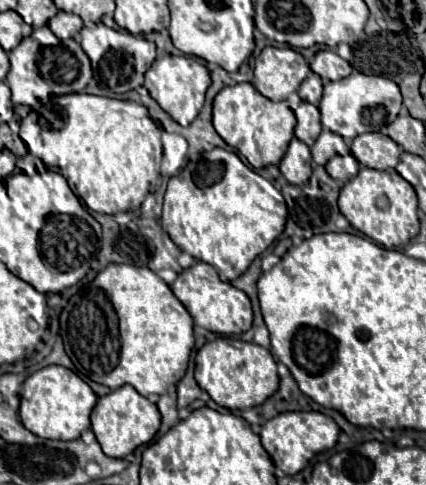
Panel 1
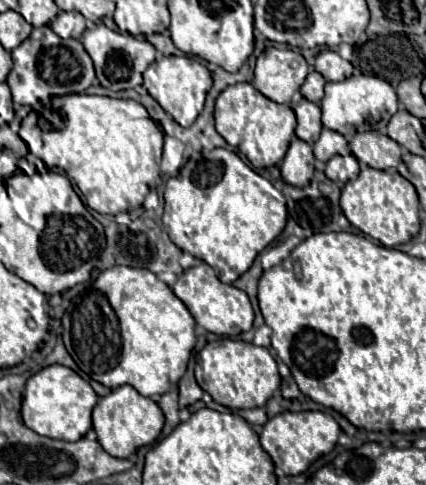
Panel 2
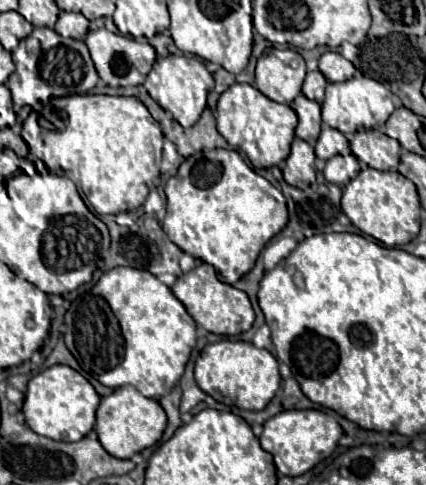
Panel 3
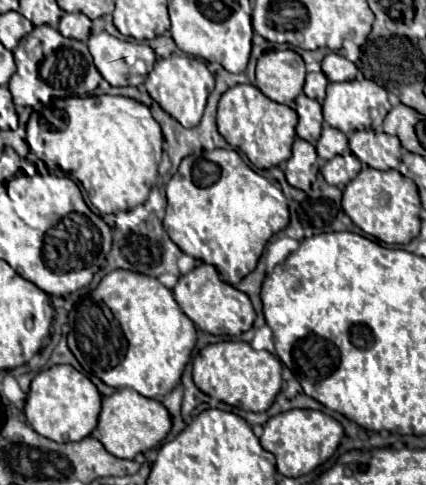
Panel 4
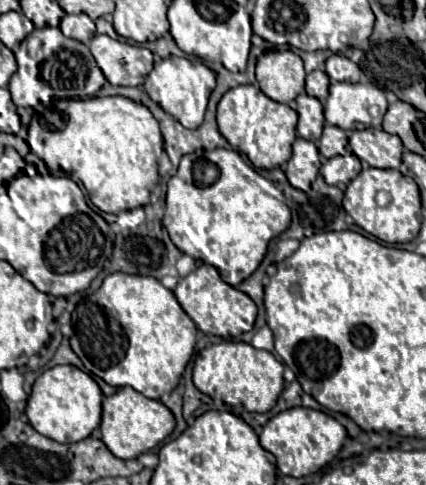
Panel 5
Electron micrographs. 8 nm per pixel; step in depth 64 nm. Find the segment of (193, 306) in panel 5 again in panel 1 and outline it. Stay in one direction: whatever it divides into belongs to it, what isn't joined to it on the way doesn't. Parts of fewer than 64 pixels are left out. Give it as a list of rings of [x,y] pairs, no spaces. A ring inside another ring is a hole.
[[[196,262],[192,268],[186,268],[178,274],[176,282],[172,284],[174,296],[184,304],[188,314],[194,318],[194,322],[210,332],[216,334],[242,334],[252,326],[252,304],[250,298],[234,288],[228,282],[222,282],[218,278],[218,272],[214,266],[206,262]]]

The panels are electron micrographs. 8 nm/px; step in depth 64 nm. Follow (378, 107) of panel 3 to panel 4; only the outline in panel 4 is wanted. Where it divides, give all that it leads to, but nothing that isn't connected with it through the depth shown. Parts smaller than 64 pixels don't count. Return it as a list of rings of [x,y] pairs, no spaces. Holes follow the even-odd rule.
[[[348,80],[348,82],[330,82],[326,100],[322,104],[324,110],[324,122],[328,122],[332,128],[338,128],[345,134],[350,134],[356,130],[372,128],[372,130],[382,130],[382,122],[386,114],[392,110],[388,102],[388,92],[386,88],[378,86],[372,80]]]

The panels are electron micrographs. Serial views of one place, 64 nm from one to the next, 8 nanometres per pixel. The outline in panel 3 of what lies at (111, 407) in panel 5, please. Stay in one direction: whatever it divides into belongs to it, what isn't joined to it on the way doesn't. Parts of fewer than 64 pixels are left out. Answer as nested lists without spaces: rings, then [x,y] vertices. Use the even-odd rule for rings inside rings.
[[[122,386],[116,388],[110,396],[102,398],[98,410],[96,410],[96,434],[104,450],[116,458],[130,458],[136,452],[154,446],[166,428],[166,412],[162,406],[152,400],[142,396],[136,388],[132,386]]]

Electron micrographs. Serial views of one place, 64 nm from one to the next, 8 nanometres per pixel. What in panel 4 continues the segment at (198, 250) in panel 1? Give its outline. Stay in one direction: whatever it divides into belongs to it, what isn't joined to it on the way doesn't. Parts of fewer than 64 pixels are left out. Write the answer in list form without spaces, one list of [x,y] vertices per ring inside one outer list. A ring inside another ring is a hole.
[[[212,150],[210,152],[210,162],[208,160],[196,160],[196,156],[186,156],[184,160],[182,160],[182,164],[180,164],[180,168],[178,168],[178,172],[170,178],[170,182],[166,184],[166,196],[168,196],[168,208],[166,208],[166,218],[163,220],[164,230],[168,232],[168,236],[172,238],[172,242],[184,252],[184,254],[188,254],[188,256],[192,256],[192,258],[198,258],[198,260],[202,260],[202,262],[206,262],[206,264],[212,264],[218,272],[220,272],[220,278],[226,282],[226,284],[232,284],[232,286],[236,286],[246,274],[250,274],[254,268],[256,268],[256,262],[258,262],[258,258],[260,258],[260,254],[262,254],[262,250],[264,250],[264,246],[266,246],[266,242],[274,236],[274,234],[278,234],[282,228],[286,228],[290,222],[290,214],[286,201],[286,197],[283,192],[275,187],[269,180],[266,178],[262,178],[260,174],[256,174],[242,158],[240,158],[240,154],[236,152],[236,150]]]

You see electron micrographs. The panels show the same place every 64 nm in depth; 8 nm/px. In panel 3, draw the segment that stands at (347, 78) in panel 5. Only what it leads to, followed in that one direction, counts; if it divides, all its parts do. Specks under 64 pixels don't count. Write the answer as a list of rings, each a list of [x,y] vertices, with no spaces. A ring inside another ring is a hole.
[[[324,52],[318,62],[318,70],[324,74],[328,82],[344,82],[354,76],[356,68],[352,62],[342,58],[338,52]]]

